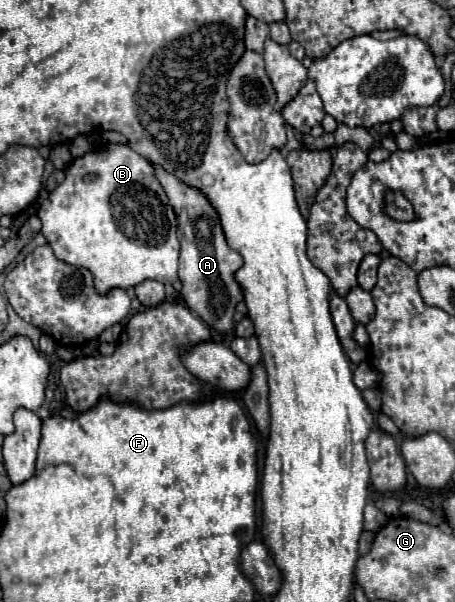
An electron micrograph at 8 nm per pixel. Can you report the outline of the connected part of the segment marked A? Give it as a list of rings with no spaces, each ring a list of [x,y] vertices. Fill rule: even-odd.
[[[155,166],[155,174],[161,186],[165,188],[167,198],[179,222],[177,236],[181,242],[181,254],[179,254],[179,280],[183,282],[181,296],[185,304],[193,308],[193,312],[197,312],[207,322],[209,328],[217,332],[229,332],[233,328],[235,306],[237,302],[243,300],[241,286],[233,278],[235,270],[243,264],[243,258],[227,246],[219,216],[201,192],[179,182],[175,176],[169,176],[169,172],[165,172],[163,168]]]

